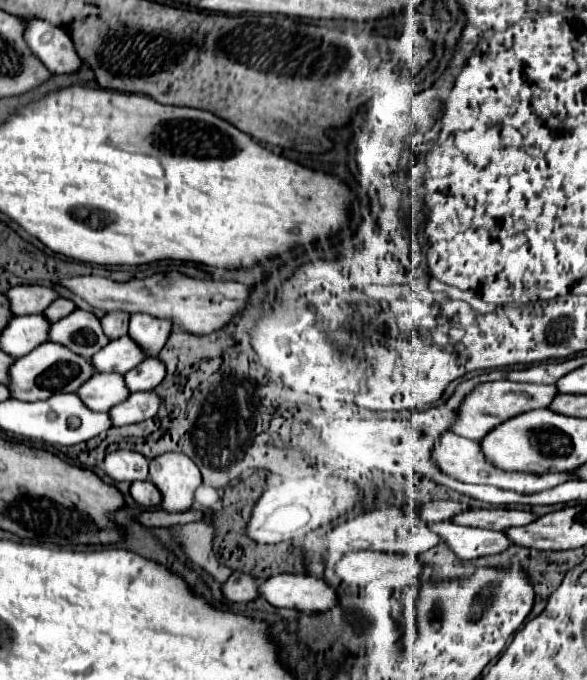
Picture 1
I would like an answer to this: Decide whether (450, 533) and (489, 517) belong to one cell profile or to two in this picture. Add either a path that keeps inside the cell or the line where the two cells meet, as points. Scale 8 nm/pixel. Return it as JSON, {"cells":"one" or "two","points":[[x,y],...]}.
{"cells":"two","points":[[451,521],[454,524],[459,524],[462,526],[502,531]]}

